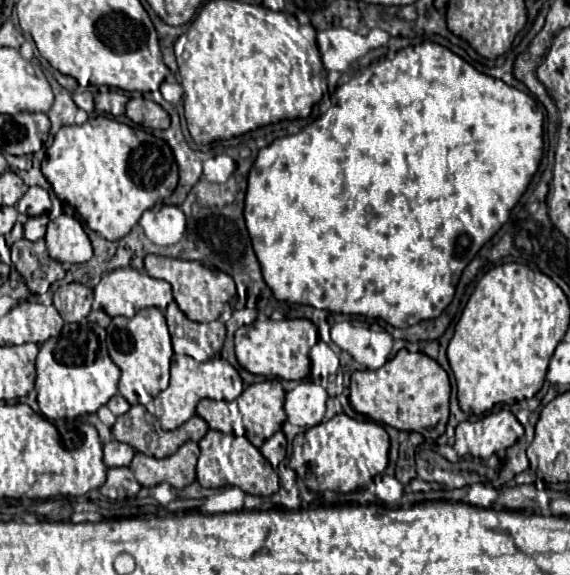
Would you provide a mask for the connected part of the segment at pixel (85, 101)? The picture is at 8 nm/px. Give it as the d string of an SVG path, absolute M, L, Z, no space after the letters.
M84 91L84 93L74 93L74 103L84 109L86 113L91 113L94 111L94 101L92 101L92 93L90 91Z

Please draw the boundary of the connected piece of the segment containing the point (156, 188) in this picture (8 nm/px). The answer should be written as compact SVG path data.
M90 117L84 125L60 129L46 151L42 173L56 197L74 207L82 221L106 241L128 235L140 215L168 199L178 183L176 159L162 139L108 117Z

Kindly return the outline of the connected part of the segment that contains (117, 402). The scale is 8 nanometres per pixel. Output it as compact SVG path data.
M118 393L118 395L114 395L114 397L108 401L108 409L110 409L114 415L124 415L124 413L130 409L130 403Z

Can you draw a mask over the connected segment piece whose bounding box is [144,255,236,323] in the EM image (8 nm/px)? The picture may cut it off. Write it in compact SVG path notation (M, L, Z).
M148 255L144 259L144 269L150 277L164 279L172 285L174 291L174 301L178 307L192 317L192 321L200 323L210 323L216 321L224 309L224 305L236 295L236 285L232 277L224 271L210 271L198 261L186 261L186 259L172 259L172 257L162 257L162 255Z

